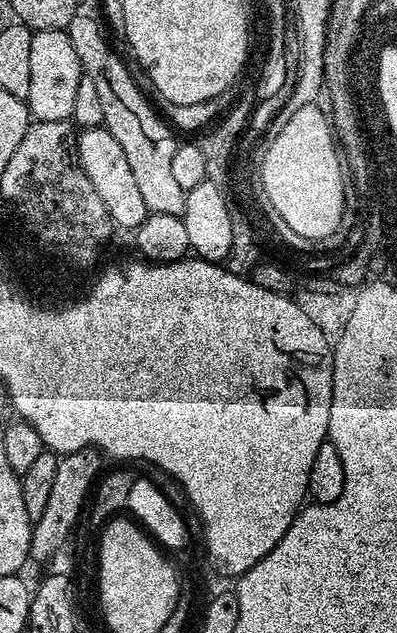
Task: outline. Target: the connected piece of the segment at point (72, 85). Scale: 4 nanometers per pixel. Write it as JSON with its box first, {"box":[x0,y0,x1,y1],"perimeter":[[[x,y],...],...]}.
{"box":[27,31,82,121],"perimeter":[[[33,31],[30,42],[30,94],[27,106],[33,121],[71,121],[74,114],[74,94],[82,75],[80,59],[74,54],[74,42],[70,42],[67,31]]]}

